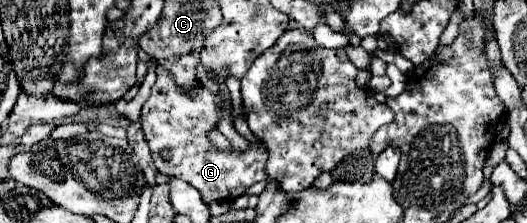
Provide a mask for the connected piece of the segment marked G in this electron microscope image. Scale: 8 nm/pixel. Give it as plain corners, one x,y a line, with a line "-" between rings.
161,65
157,67
157,81
141,111
141,127
149,143
153,163
159,173
191,183
201,193
205,203
233,201
245,195
253,183
265,181
265,145
257,139
249,141
245,151
219,151
209,141
209,131
217,127
219,121
219,105
217,109
189,109
189,93
181,91

